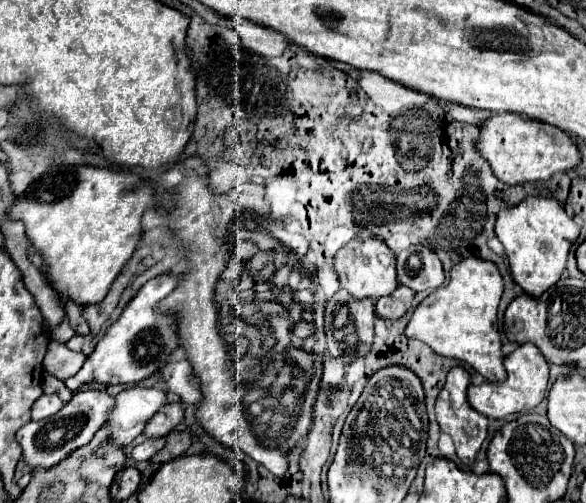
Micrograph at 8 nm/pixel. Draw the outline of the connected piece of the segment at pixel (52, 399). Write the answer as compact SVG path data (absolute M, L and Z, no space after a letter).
M42 395L42 397L36 399L36 403L32 405L32 419L34 419L34 421L46 419L46 417L50 417L50 415L56 415L62 407L64 407L64 403L62 403L56 395Z

